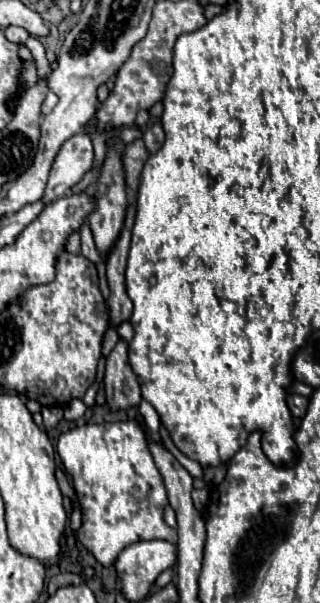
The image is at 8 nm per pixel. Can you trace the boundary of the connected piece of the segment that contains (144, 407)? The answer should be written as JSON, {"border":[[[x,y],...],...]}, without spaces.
{"border":[[[142,401],[138,407],[140,407],[140,415],[144,417],[144,423],[146,423],[146,429],[148,429],[148,433],[152,435],[152,439],[160,441],[160,435],[158,435],[160,417],[158,417],[156,409],[154,409],[154,407],[152,407],[148,401]]]}

